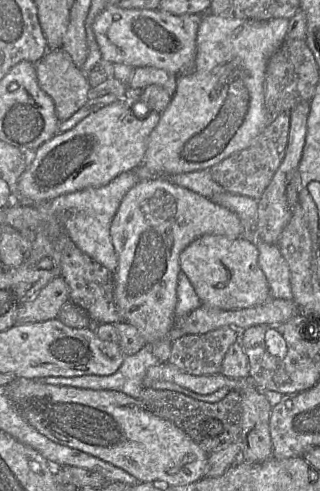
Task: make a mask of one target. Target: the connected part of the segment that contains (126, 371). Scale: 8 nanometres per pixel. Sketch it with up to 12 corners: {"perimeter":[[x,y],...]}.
{"perimeter":[[147,344],[112,375],[28,378],[139,398],[149,367],[161,363]]}

